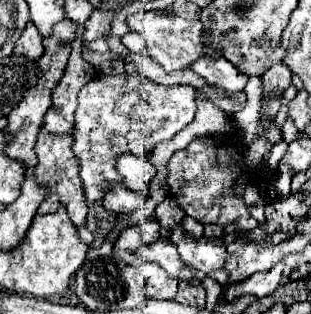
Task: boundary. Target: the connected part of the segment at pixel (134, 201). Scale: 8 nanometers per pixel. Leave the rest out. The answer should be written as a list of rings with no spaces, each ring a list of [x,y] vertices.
[[[114,184],[104,196],[104,208],[112,214],[134,214],[144,206],[148,198],[148,190],[128,192],[122,184]]]

